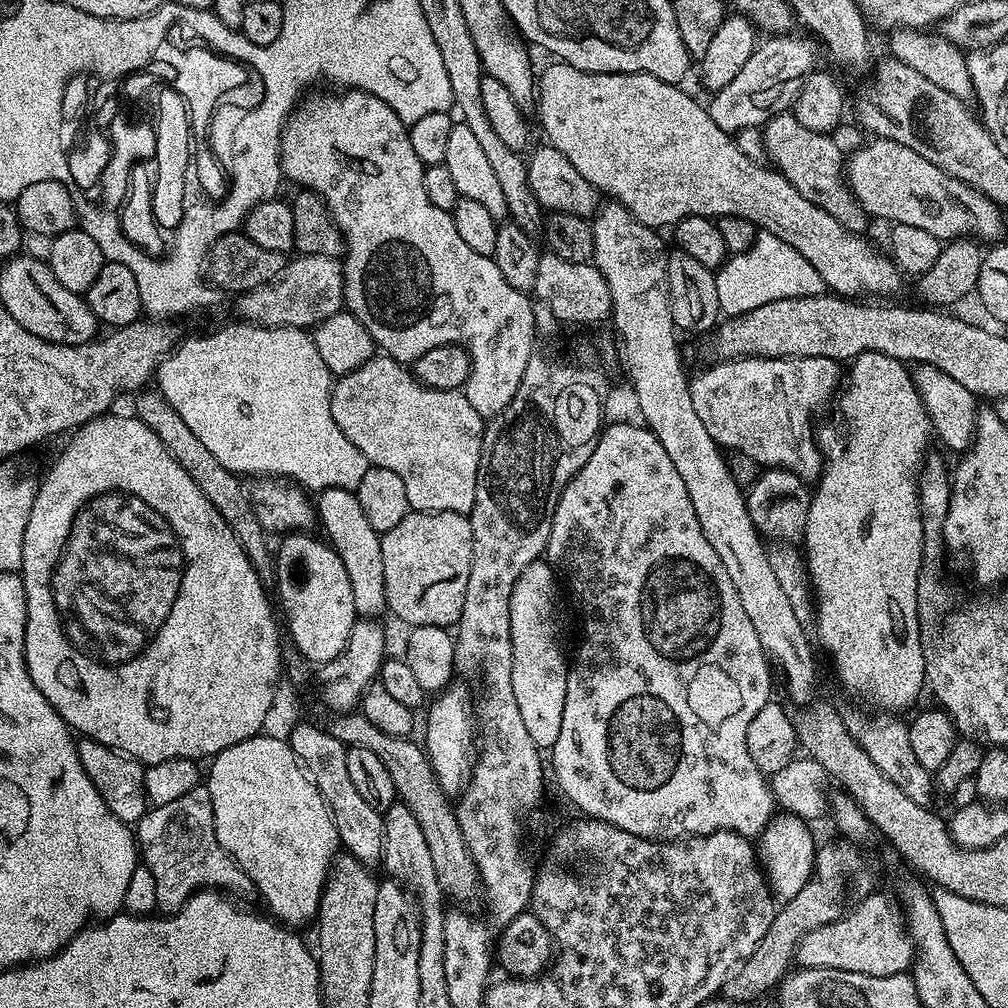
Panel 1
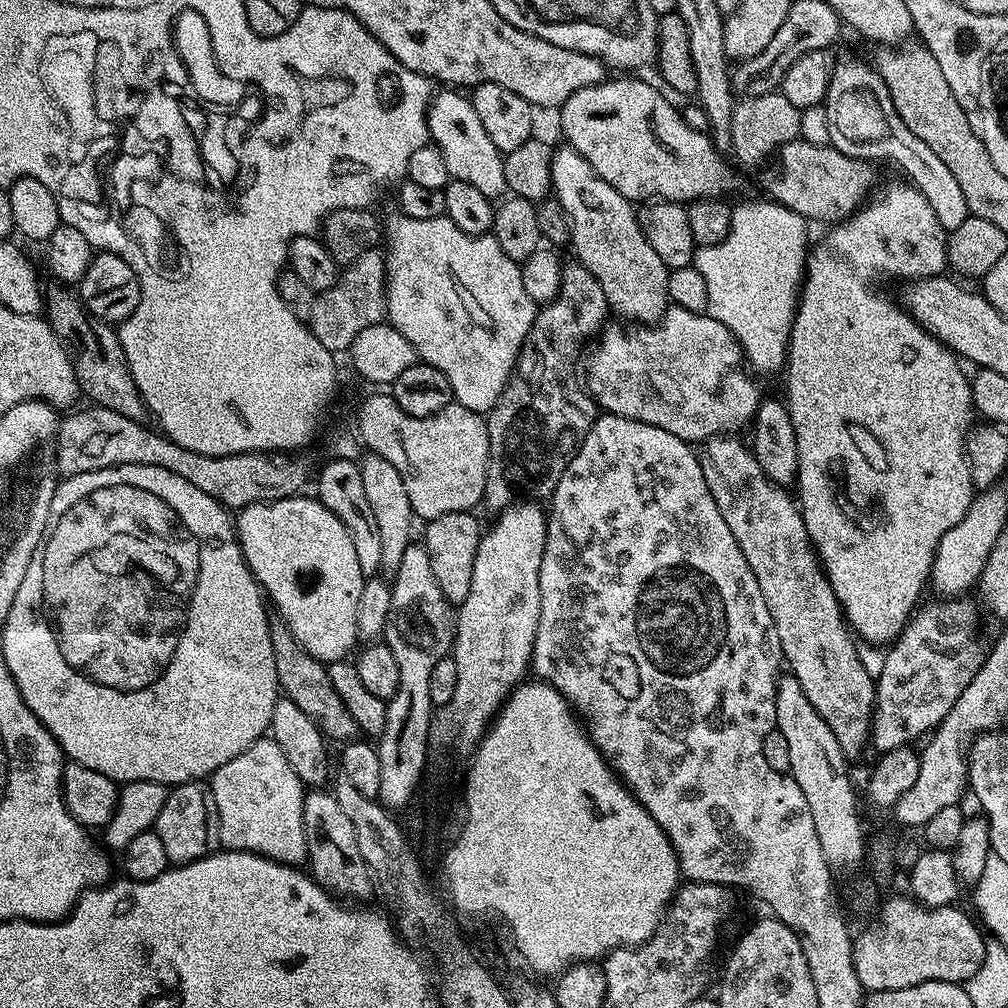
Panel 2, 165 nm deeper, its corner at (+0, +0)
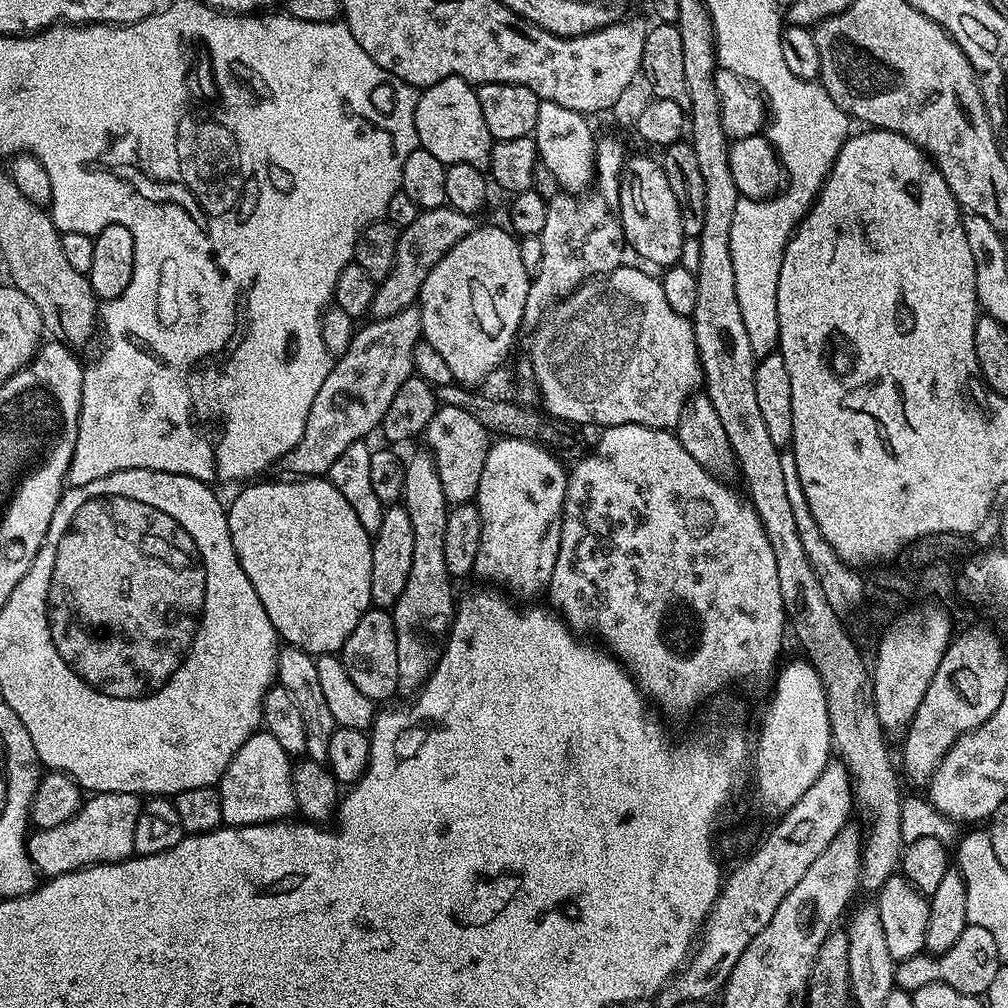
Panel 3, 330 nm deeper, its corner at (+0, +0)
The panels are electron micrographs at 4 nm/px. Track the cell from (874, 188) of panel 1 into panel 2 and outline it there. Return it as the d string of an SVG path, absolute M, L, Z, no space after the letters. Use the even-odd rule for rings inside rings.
M797 138L783 144L763 169L764 188L768 191L769 201L794 210L809 222L844 222L855 216L873 195L877 185L876 172L872 168L875 167L869 161L850 158L829 143L811 144Z

